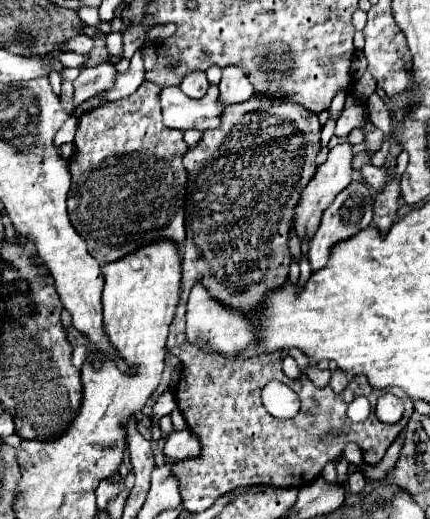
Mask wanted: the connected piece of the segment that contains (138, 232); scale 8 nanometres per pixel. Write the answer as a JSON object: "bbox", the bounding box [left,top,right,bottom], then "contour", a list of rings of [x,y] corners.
{"bbox":[68,81,188,265],"contour":[[[144,81],[140,89],[116,103],[104,103],[102,107],[80,117],[76,131],[76,151],[68,163],[72,175],[72,187],[68,193],[68,215],[74,229],[88,243],[88,253],[98,259],[100,265],[118,261],[126,253],[134,253],[142,245],[150,245],[158,239],[174,241],[182,245],[184,231],[184,199],[186,199],[186,169],[182,165],[182,155],[188,145],[184,143],[184,133],[178,129],[168,129],[162,123],[162,111],[158,105],[160,85]]]}

